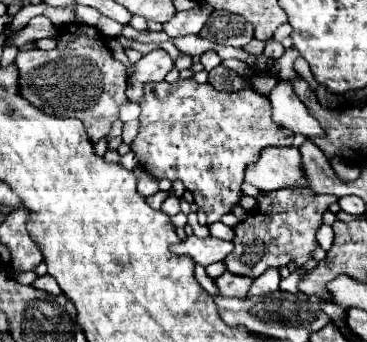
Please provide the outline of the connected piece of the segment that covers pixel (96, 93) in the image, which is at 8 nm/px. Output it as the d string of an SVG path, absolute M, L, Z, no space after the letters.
M74 22L64 26L60 32L60 44L54 50L20 52L16 56L16 66L20 70L22 96L46 114L82 120L92 142L98 142L110 132L112 122L118 120L120 104L128 100L126 66L112 58L100 30L88 24Z

